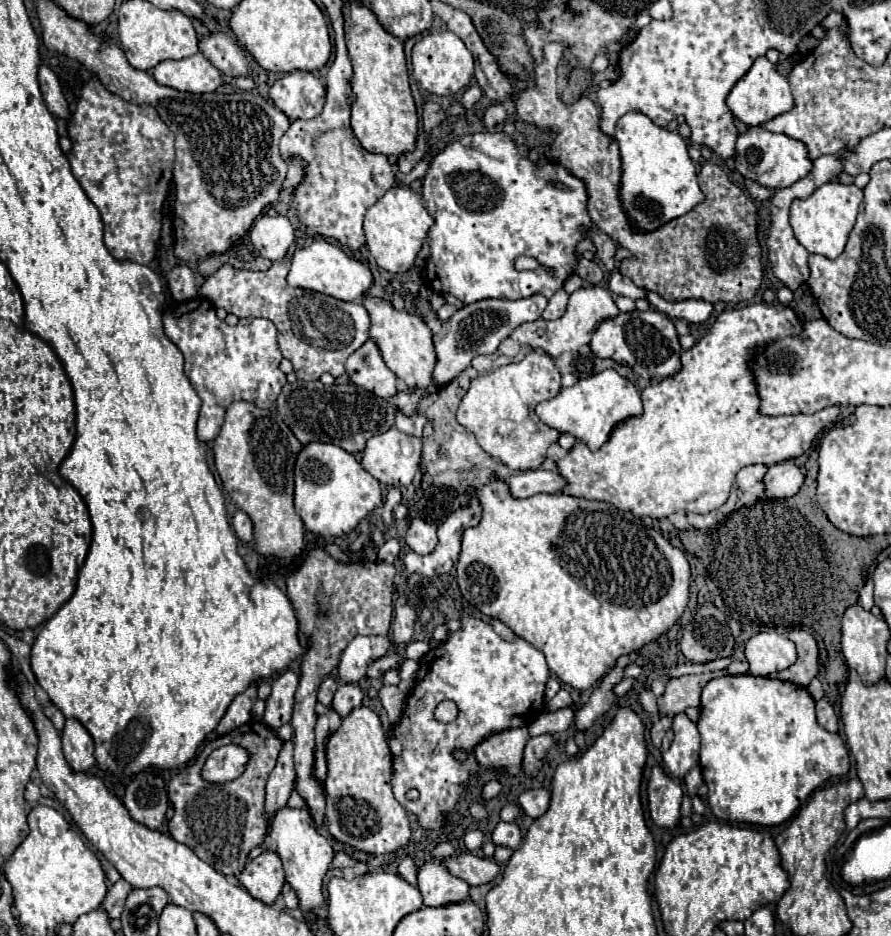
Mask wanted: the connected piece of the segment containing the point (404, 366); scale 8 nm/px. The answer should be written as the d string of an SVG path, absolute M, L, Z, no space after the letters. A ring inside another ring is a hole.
M363 297L363 307L371 317L369 339L375 341L385 365L405 383L405 385L429 385L431 369L435 367L435 349L433 349L433 333L425 325L425 321L407 311L399 311L391 305L389 299L379 297Z

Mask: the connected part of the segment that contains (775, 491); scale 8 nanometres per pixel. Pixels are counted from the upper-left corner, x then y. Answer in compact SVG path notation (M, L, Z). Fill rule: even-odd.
M783 461L777 465L769 465L763 481L765 493L771 497L793 497L803 485L803 473L793 461Z

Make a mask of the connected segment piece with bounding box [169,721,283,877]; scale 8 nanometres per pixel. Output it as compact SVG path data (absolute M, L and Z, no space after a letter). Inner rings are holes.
M249 721L233 729L231 733L217 737L215 741L203 743L193 763L181 767L179 773L173 775L173 779L169 781L169 801L173 803L173 809L175 809L175 815L169 821L171 837L191 847L195 855L207 861L215 871L237 877L245 867L249 851L261 845L261 843L255 843L255 823L265 825L265 807L263 807L265 783L269 777L269 771L275 767L281 745L283 741L273 731L269 731L267 725L257 721ZM229 743L245 747L245 751L249 753L245 771L235 781L223 783L223 785L203 781L201 767L207 755L213 751L213 745L229 745Z

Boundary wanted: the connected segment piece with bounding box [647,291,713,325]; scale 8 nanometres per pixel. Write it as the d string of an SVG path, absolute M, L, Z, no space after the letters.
M647 291L647 301L651 303L651 307L655 307L657 311L669 315L671 319L685 319L691 325L705 323L711 317L711 313L713 313L713 305L707 303L707 301L699 301L699 299L679 301L679 303L667 303L657 293Z

